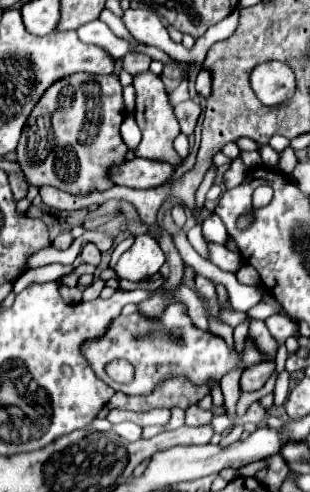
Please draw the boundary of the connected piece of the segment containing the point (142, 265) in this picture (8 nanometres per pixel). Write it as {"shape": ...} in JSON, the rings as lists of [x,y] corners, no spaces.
{"shape":[[[149,235],[135,237],[135,243],[121,255],[115,273],[123,279],[139,283],[149,275],[157,273],[165,263],[165,253],[159,249],[159,243]]]}

